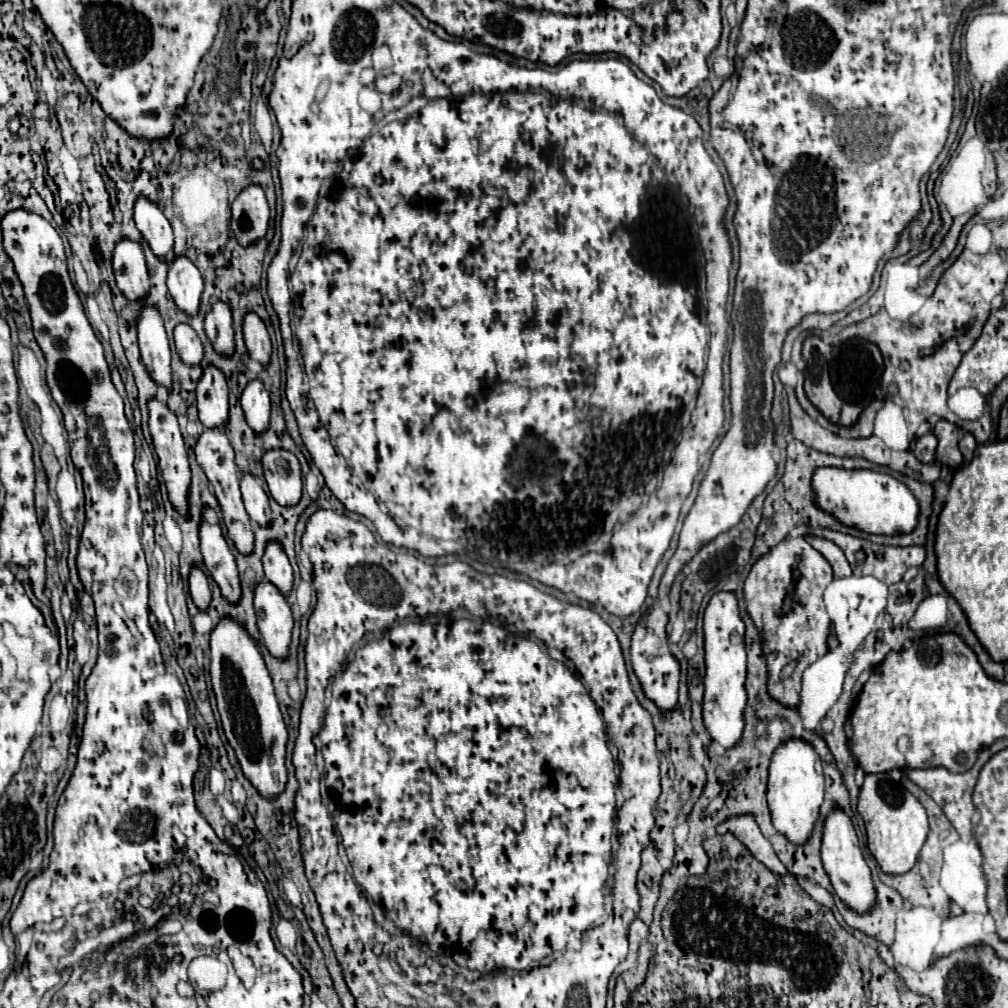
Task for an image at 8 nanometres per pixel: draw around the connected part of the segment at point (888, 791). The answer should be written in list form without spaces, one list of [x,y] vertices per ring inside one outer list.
[[[868,774],[858,794],[858,812],[864,818],[868,848],[880,868],[888,874],[908,872],[920,854],[920,848],[928,836],[928,818],[924,806],[900,784],[890,778],[890,774]]]

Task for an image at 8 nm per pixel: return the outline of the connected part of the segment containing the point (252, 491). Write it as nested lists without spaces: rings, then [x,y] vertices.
[[[242,476],[240,490],[242,490],[246,512],[252,518],[252,522],[260,524],[262,528],[268,528],[272,522],[272,510],[260,482],[254,476]]]

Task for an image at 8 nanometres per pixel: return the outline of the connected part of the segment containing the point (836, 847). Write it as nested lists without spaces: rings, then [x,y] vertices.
[[[834,810],[826,822],[824,822],[824,838],[822,838],[822,864],[824,870],[834,886],[834,892],[838,898],[854,912],[866,914],[876,906],[876,888],[872,884],[870,868],[862,856],[862,850],[858,846],[858,836],[854,832],[854,826],[850,818],[842,810]]]

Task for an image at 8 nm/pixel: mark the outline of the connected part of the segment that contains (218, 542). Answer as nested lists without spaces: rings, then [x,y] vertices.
[[[204,520],[200,522],[200,550],[204,556],[204,566],[206,566],[208,574],[214,578],[214,582],[218,584],[222,596],[230,604],[238,604],[238,600],[242,596],[240,576],[236,570],[234,556],[228,548],[218,524],[210,526]]]

